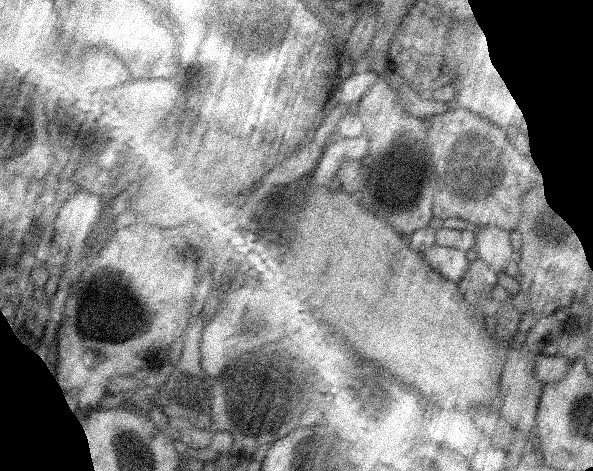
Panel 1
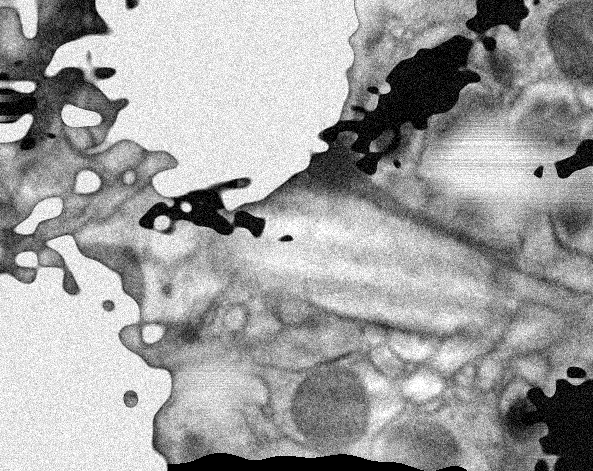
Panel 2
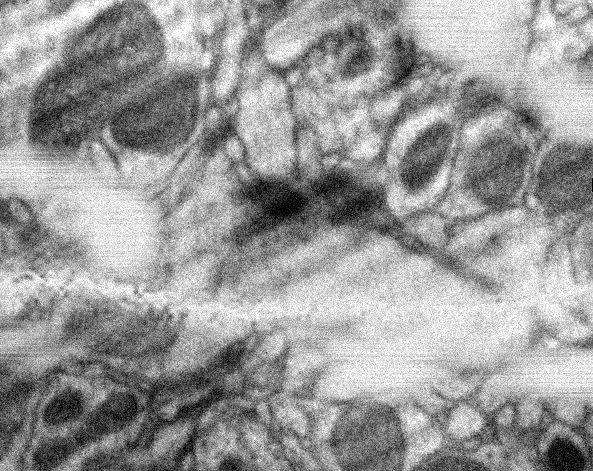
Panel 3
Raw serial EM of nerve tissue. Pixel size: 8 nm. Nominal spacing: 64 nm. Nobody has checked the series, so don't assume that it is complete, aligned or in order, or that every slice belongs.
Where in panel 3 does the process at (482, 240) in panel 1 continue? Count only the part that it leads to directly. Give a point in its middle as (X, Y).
(464, 421)

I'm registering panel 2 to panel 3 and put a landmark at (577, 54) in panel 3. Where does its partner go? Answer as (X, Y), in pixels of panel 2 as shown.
(547, 11)

